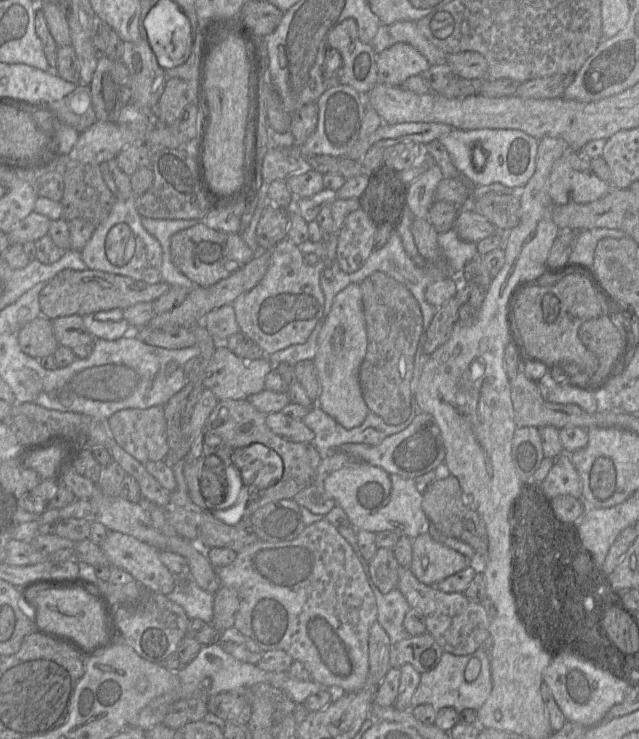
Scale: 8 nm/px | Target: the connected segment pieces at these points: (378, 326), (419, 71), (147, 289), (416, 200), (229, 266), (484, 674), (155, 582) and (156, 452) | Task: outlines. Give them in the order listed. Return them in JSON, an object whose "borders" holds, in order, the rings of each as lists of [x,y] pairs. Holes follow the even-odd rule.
{"borders":[[[[384,272],[372,273],[362,281],[360,288],[367,337],[366,355],[359,369],[360,389],[369,411],[378,415],[386,424],[399,425],[411,413],[414,358],[423,331],[420,305],[404,284]]],[[[397,43],[377,54],[378,82],[401,86],[408,78],[422,75],[430,64],[415,48],[406,43]]],[[[65,269],[47,282],[39,294],[39,304],[41,316],[49,320],[72,315],[83,317],[100,311],[125,309],[140,302],[153,302],[167,293],[169,289],[170,285],[165,282],[150,284],[128,276],[105,273],[99,270]]],[[[434,164],[409,184],[406,202],[414,218],[427,218],[428,211],[434,203],[435,190],[442,179],[440,167]]],[[[198,223],[172,235],[170,255],[173,264],[182,274],[197,286],[208,287],[248,263],[255,252],[247,246],[240,233],[225,233]]],[[[485,643],[472,654],[464,656],[458,656],[444,651],[439,663],[432,670],[421,674],[419,685],[410,701],[410,709],[421,704],[430,704],[436,711],[444,707],[454,708],[458,713],[467,708],[477,711],[489,697],[491,689],[490,657]],[[472,656],[479,659],[481,669],[477,678],[468,682],[464,674]]],[[[113,530],[99,546],[110,566],[129,572],[142,586],[164,595],[174,590],[176,576],[162,563],[156,547]]],[[[161,405],[147,409],[128,408],[117,411],[108,419],[107,429],[117,444],[142,464],[148,461],[163,461],[167,456],[167,422],[164,407]]]]}

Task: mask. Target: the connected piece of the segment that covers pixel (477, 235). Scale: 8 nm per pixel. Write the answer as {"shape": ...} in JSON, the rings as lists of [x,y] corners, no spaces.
{"shape":[[[469,206],[459,209],[452,229],[462,240],[472,243],[477,243],[497,231],[484,216],[476,213]]]}

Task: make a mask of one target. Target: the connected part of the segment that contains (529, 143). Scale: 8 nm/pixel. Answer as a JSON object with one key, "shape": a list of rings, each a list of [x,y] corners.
{"shape":[[[453,128],[439,141],[461,176],[473,187],[500,183],[513,191],[520,191],[535,172],[538,140],[521,130]]]}

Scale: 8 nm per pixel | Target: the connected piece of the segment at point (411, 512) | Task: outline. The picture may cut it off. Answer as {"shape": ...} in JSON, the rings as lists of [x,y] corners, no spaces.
{"shape":[[[354,461],[332,472],[323,481],[323,487],[347,514],[350,524],[356,530],[379,532],[383,530],[395,530],[414,539],[417,535],[428,531],[430,521],[422,509],[423,492],[416,485],[414,479],[404,478],[392,474],[384,469],[372,466],[361,461]]]}

